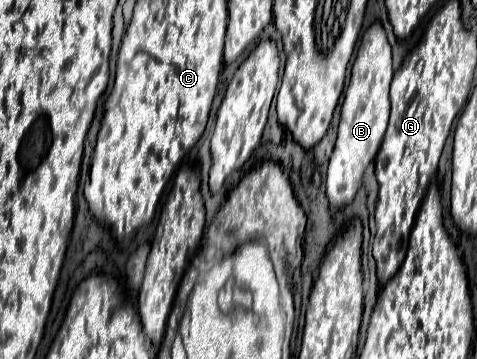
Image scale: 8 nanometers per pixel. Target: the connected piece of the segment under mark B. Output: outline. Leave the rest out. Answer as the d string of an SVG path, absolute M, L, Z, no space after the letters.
M374 21L362 35L360 47L356 53L356 61L352 65L350 85L344 95L342 111L340 111L340 125L338 125L338 139L334 145L334 153L328 165L326 177L326 195L330 207L338 211L340 207L352 203L356 191L362 185L362 175L368 163L376 157L378 147L382 143L388 113L390 113L390 99L388 89L392 81L392 51L386 39L386 31L380 21Z

